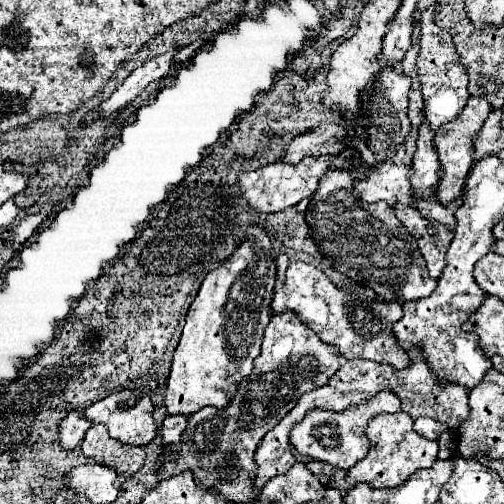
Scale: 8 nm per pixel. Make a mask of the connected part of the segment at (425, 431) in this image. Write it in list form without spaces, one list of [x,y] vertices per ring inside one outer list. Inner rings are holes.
[[[418,418],[414,422],[414,430],[424,436],[424,438],[430,438],[430,440],[436,440],[442,432],[448,430],[448,426],[442,426],[442,422],[434,420],[434,418]]]

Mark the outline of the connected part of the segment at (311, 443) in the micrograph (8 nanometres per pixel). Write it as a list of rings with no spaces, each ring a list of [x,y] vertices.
[[[382,390],[380,394],[376,394],[369,402],[352,406],[340,414],[336,412],[326,412],[326,410],[310,410],[304,420],[300,420],[292,432],[290,432],[290,442],[292,446],[298,450],[298,454],[312,458],[312,460],[320,460],[326,462],[334,468],[342,468],[348,470],[352,468],[358,460],[364,458],[364,454],[370,448],[370,442],[366,436],[366,427],[368,420],[379,413],[395,413],[401,409],[401,400],[398,400],[396,394],[391,391]]]

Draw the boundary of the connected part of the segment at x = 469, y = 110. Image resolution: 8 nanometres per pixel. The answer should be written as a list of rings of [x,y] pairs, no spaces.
[[[470,96],[462,114],[452,122],[442,124],[434,132],[434,146],[438,150],[438,158],[442,164],[442,174],[440,174],[438,194],[436,194],[440,204],[450,204],[460,196],[460,178],[466,176],[466,172],[470,170],[470,166],[474,162],[474,138],[478,136],[478,130],[482,128],[484,120],[488,118],[490,112],[492,112],[492,106],[484,98],[472,98]]]

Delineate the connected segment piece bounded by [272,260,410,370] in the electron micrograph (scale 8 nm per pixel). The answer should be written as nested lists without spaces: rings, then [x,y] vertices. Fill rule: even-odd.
[[[290,262],[286,270],[286,282],[280,290],[274,292],[272,300],[274,312],[292,310],[310,330],[314,330],[324,344],[336,346],[338,354],[344,358],[364,358],[374,362],[384,362],[402,370],[410,364],[406,350],[396,344],[392,334],[392,324],[402,318],[402,304],[398,302],[354,302],[344,290],[336,288],[332,280],[312,264]]]

